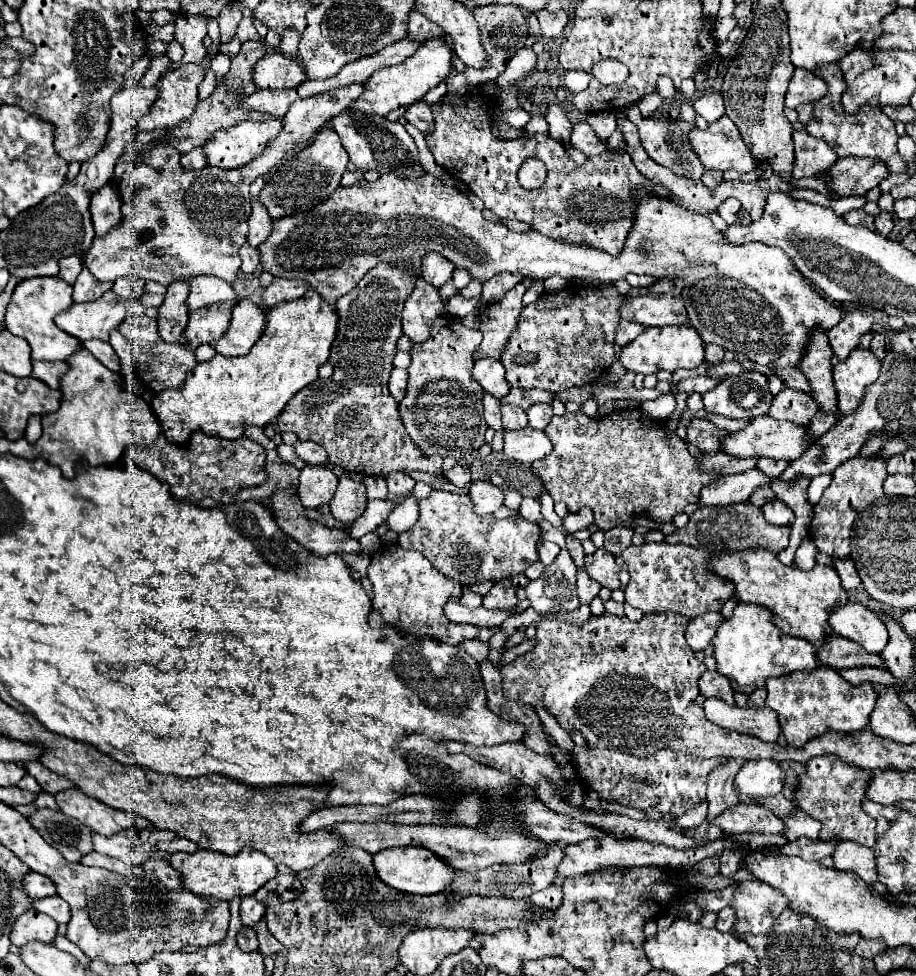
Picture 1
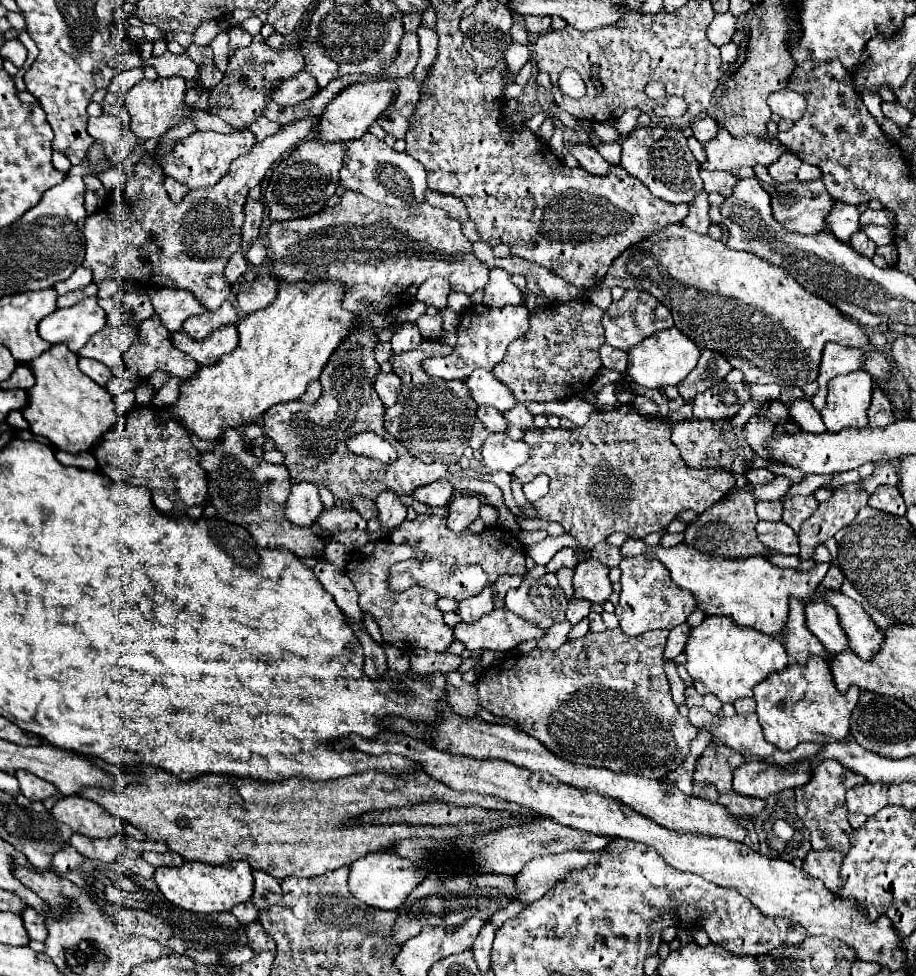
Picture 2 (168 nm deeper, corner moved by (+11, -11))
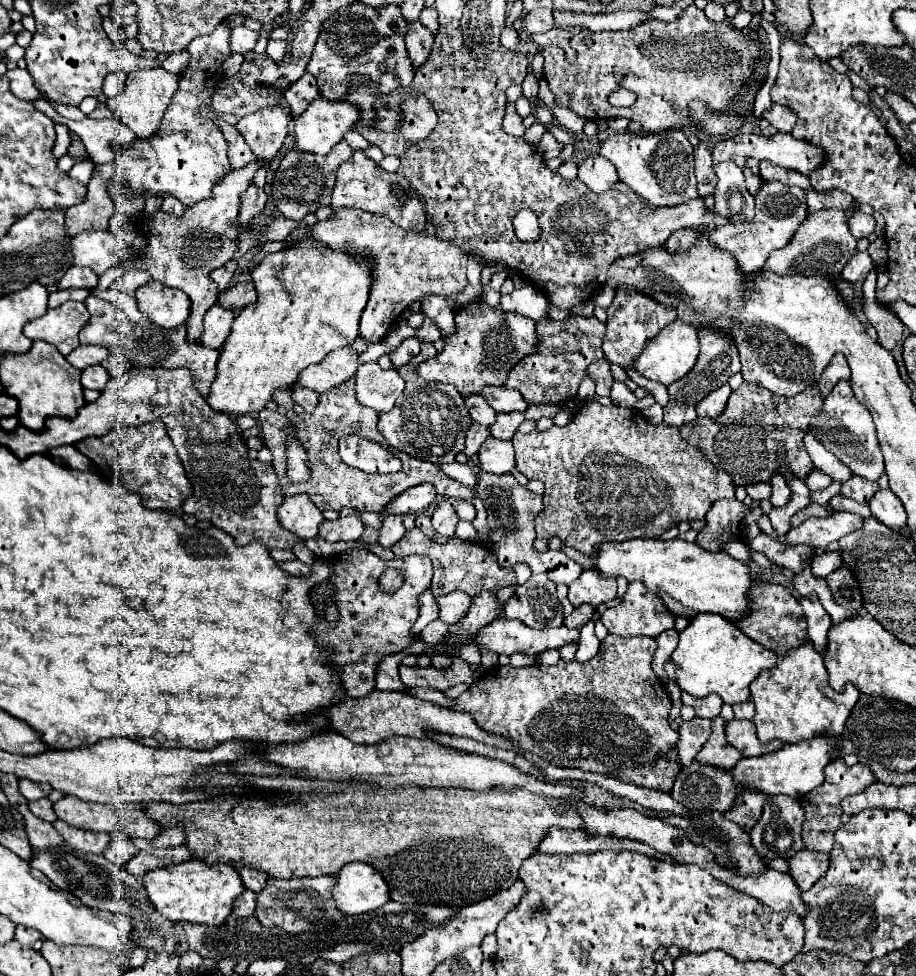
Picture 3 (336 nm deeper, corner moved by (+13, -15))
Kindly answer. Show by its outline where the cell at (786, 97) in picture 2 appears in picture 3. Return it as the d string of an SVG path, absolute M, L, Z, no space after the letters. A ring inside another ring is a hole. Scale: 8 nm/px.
M773 104L769 110L765 110L763 112L763 118L773 128L777 128L779 132L791 132L793 126L795 126L795 120L797 120L797 116L793 112L789 112L789 108L779 106L779 104Z

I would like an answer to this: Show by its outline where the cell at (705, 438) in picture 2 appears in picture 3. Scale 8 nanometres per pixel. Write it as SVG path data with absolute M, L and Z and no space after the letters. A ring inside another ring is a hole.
M743 382L731 392L729 404L731 406L723 410L723 416L717 416L715 420L697 418L681 426L683 440L699 448L715 468L723 468L733 478L735 486L769 482L773 474L783 474L781 464L785 464L795 478L807 478L813 464L803 446L803 436L809 432L809 418L819 414L819 408L823 406L817 384L793 398L783 398L761 386ZM779 444L783 444L783 456L779 456Z

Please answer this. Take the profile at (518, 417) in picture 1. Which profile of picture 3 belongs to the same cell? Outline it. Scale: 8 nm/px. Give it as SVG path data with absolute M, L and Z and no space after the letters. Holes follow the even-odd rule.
M479 394L465 396L465 406L475 422L485 424L485 426L491 426L495 422L495 410L491 410L489 404Z

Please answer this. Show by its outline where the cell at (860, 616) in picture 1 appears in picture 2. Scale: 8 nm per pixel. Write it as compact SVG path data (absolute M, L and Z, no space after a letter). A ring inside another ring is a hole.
M813 600L811 604L805 606L805 616L807 628L821 640L821 644L831 654L841 654L843 650L849 648L849 638L845 636L837 620L837 610L829 602Z

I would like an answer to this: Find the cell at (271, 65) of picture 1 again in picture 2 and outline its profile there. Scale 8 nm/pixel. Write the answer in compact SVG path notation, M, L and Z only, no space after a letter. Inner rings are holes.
M301 70L301 72L297 72L297 76L283 80L277 88L273 88L273 92L269 96L271 96L271 100L275 100L281 106L293 106L293 104L299 104L299 102L311 98L317 90L319 90L319 86L313 80L313 76Z

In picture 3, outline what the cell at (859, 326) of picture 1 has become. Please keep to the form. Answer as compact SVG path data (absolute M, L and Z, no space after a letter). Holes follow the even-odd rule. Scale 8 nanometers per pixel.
M835 354L833 360L829 362L829 366L825 368L823 376L817 382L821 388L821 396L827 398L829 392L835 388L835 384L841 380L849 380L849 364L843 354Z

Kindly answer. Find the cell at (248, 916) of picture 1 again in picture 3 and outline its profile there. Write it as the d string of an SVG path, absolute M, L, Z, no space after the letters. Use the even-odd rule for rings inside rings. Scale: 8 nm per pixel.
M247 890L243 894L239 894L239 898L235 898L235 904L233 904L233 912L237 918L247 918L247 916L253 916L255 912L255 904L257 904L257 894Z

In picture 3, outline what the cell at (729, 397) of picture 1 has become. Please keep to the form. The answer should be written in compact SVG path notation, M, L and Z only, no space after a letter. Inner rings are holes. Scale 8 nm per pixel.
M723 384L721 388L713 390L709 396L705 396L705 398L695 406L697 414L699 414L699 416L707 416L707 418L717 418L717 416L723 412L727 400L729 400L729 394L731 394L729 384Z

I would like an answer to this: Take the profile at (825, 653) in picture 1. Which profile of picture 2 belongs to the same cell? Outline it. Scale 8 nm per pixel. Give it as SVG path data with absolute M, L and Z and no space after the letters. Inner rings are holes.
M791 600L789 608L791 608L789 622L783 632L785 636L781 638L781 642L789 654L789 662L805 664L809 660L809 656L819 656L827 664L831 664L833 654L827 652L825 646L805 626L805 606L799 600Z

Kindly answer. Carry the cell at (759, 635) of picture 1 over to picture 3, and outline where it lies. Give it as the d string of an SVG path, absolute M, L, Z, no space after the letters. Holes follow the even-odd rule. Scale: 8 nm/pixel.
M703 614L689 620L689 626L679 632L679 644L671 654L671 662L675 664L675 682L687 694L705 698L707 694L715 692L723 698L723 702L737 704L749 700L749 684L763 668L775 666L777 654L755 640L749 640L749 636L731 624L731 620Z

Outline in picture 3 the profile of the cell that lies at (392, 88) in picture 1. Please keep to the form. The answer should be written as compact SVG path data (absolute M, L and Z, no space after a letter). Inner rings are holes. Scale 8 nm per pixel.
M317 98L295 118L295 148L325 156L357 120L359 110L355 106Z

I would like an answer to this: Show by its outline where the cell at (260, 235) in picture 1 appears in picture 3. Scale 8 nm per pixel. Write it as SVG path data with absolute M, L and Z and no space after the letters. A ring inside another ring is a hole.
M249 184L249 188L241 196L241 208L239 208L239 222L243 228L247 228L255 216L263 214L265 202L267 202L267 194L263 192L263 188Z

